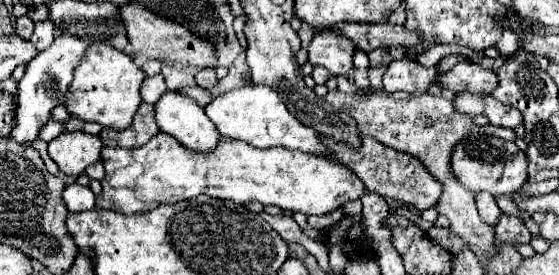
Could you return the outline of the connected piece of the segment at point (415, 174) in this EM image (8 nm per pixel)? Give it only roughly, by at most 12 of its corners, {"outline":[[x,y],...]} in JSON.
{"outline":[[320,135],[368,191],[420,211],[444,187],[410,153]]}

